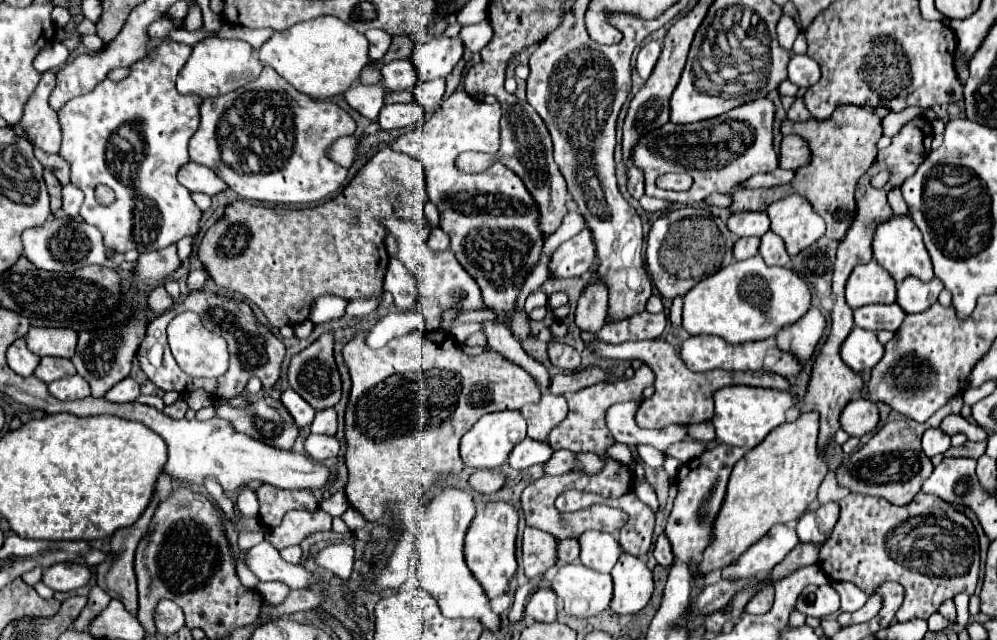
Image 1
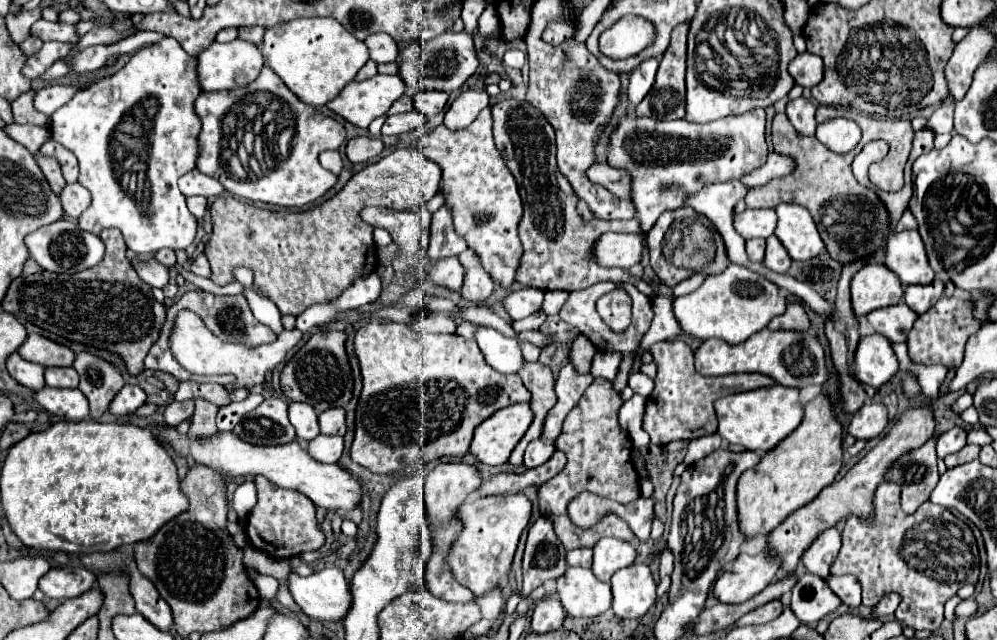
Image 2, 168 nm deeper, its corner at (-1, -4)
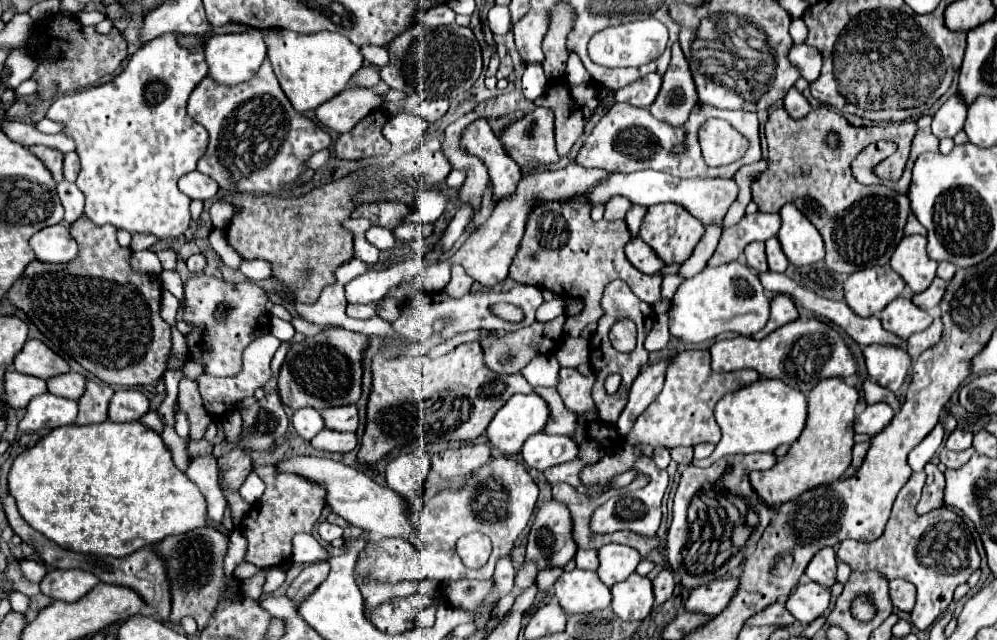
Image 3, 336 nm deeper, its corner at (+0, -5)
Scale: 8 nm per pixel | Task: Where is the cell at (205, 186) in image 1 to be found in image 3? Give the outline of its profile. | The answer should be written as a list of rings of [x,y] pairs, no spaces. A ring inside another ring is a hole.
[[[193,170],[193,172],[185,174],[185,176],[179,180],[179,190],[181,190],[183,194],[191,196],[193,200],[195,200],[195,198],[197,198],[197,200],[209,200],[209,198],[213,198],[213,196],[217,194],[219,186],[217,186],[217,182],[215,182],[213,178],[205,176],[205,174],[197,172],[197,170]]]

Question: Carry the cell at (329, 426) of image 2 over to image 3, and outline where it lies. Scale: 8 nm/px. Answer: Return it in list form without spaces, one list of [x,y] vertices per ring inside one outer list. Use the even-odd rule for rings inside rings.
[[[349,404],[349,406],[341,406],[341,408],[325,408],[321,412],[325,426],[329,430],[337,430],[337,432],[355,432],[359,426],[359,414],[357,414],[357,406]]]

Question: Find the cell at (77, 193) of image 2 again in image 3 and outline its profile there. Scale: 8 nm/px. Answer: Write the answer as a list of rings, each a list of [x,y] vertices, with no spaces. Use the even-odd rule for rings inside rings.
[[[63,180],[57,184],[57,194],[65,208],[65,222],[73,224],[75,220],[79,220],[83,216],[83,206],[85,206],[83,192],[75,184]]]

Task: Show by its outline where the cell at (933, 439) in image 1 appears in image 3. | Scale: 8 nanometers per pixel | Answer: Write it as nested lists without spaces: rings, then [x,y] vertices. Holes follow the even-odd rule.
[[[957,428],[955,432],[951,432],[945,440],[945,446],[949,450],[955,450],[955,452],[961,452],[961,450],[967,450],[971,448],[971,442],[973,442],[973,432],[967,430],[967,428]]]

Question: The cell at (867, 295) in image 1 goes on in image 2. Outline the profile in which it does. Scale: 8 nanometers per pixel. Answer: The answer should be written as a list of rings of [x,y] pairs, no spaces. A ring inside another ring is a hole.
[[[866,263],[852,279],[852,309],[864,317],[874,309],[902,301],[902,285],[884,263]]]

